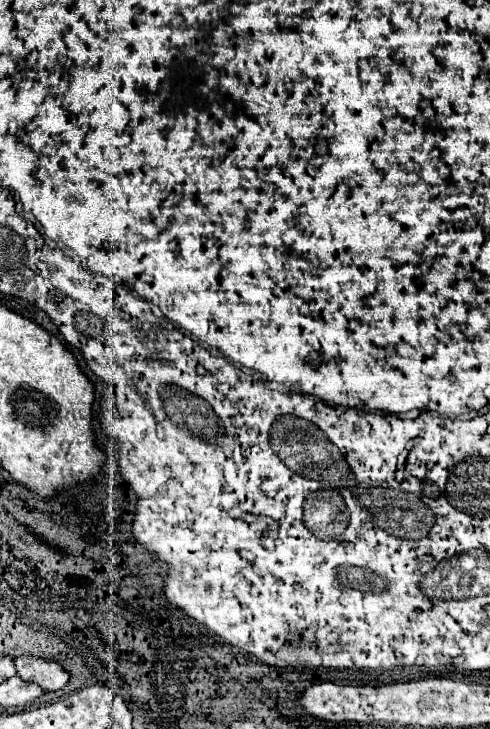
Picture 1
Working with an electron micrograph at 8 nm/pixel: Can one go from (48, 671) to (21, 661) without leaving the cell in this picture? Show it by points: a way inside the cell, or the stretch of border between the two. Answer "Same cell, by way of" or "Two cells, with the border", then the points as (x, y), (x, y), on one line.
Same cell, by way of (34, 664)

